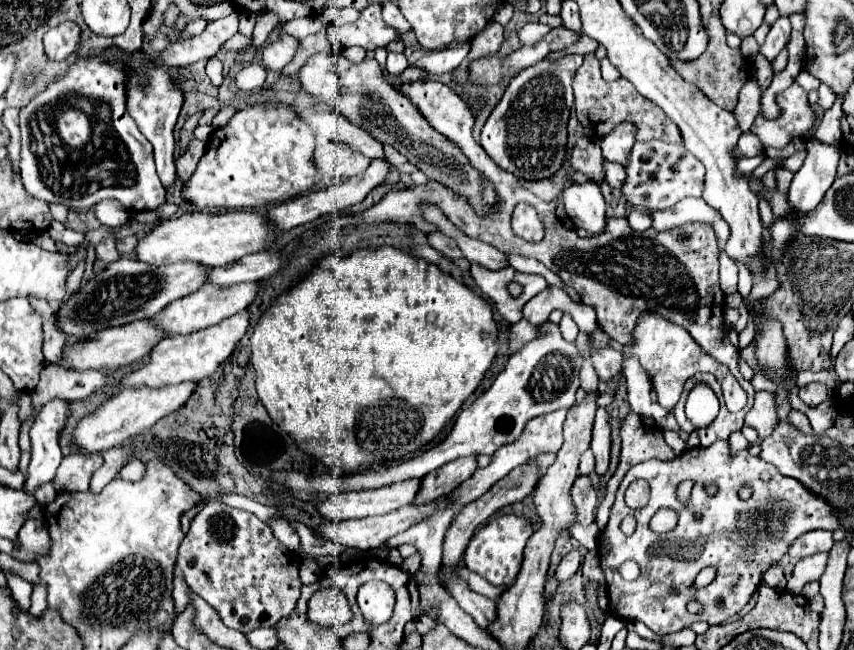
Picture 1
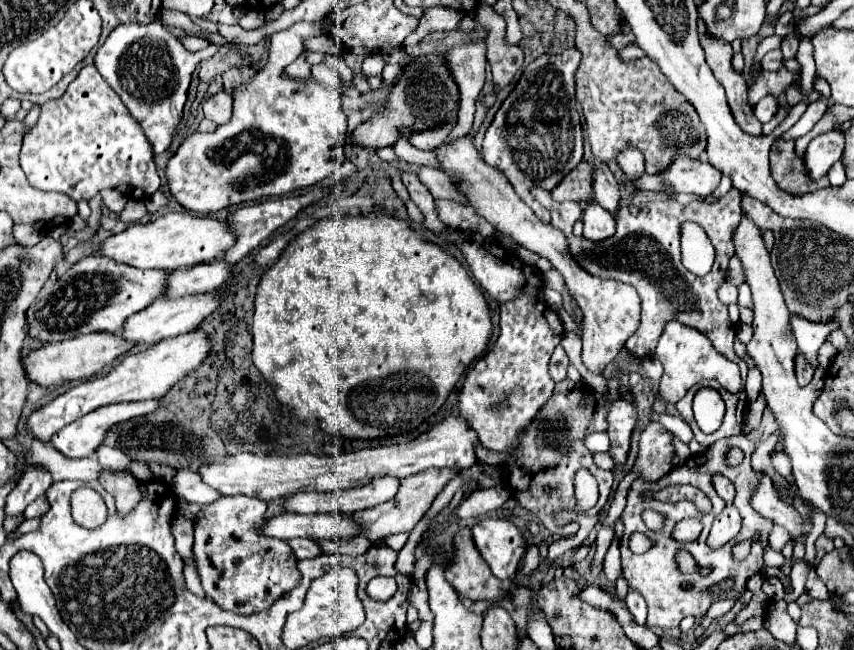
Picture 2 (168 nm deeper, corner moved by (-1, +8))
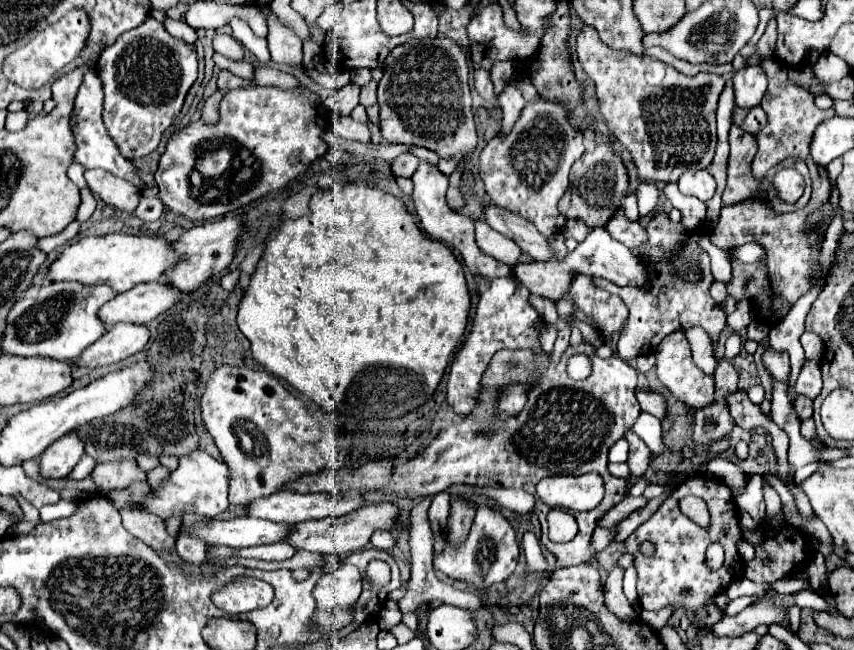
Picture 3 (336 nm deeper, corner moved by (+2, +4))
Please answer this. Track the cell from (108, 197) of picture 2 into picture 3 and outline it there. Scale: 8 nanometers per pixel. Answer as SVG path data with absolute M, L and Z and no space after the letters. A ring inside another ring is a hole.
M86 170L84 178L94 196L122 212L132 212L140 200L140 190L106 170Z

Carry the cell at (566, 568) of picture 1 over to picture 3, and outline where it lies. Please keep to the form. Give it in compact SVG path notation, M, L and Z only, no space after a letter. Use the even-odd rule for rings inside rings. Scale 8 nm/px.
M616 526L612 528L595 528L590 542L592 548L596 552L604 550L612 541L614 530L616 530Z

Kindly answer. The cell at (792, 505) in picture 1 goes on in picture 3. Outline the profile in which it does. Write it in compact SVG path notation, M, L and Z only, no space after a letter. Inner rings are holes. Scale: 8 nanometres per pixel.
M692 476L684 482L680 482L674 490L672 496L666 498L662 502L662 506L652 514L652 518L648 522L644 522L642 526L638 526L626 540L624 540L624 548L628 554L634 556L634 568L638 572L638 600L642 610L662 610L666 606L672 606L674 610L684 608L692 614L696 614L698 610L702 610L710 600L714 600L714 596L722 594L726 590L728 584L732 584L740 574L744 578L744 560L740 556L738 544L744 540L742 530L740 530L740 522L738 522L738 512L732 500L732 492L728 490L728 486L724 486L722 482L708 478L708 476ZM684 496L706 496L706 504L710 510L710 528L702 528L696 522L692 522L688 516L684 516L678 508L680 500ZM708 500L718 500L720 502L708 502ZM712 510L720 512L712 512ZM728 536L730 536L730 546L728 546ZM650 540L656 544L656 554L652 558L646 558L638 552L638 544ZM710 544L722 544L726 560L724 566L716 572L710 572L704 564L704 554L706 548ZM682 588L690 588L694 590L692 596L682 596L680 590Z

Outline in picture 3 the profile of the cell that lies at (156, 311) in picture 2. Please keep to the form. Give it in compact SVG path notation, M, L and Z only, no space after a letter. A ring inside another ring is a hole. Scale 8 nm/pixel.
M116 324L76 360L78 368L100 368L142 352L150 340L146 324Z

